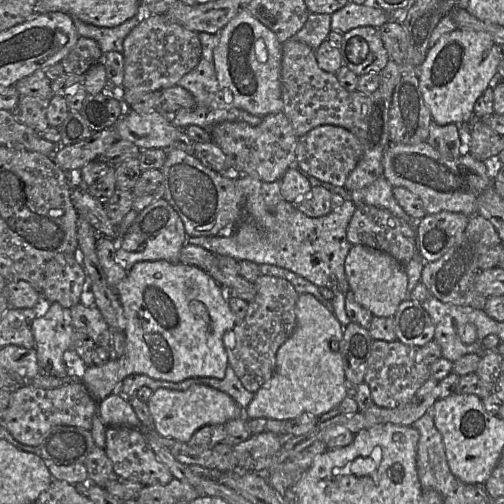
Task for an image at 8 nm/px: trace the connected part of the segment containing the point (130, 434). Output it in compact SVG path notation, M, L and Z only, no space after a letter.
M107 427L104 451L112 463L114 474L119 479L137 481L143 486L166 485L174 479L169 469L156 457L144 435L137 428Z

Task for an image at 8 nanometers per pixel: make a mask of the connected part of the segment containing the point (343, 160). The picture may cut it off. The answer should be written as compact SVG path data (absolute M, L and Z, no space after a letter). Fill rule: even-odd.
M321 125L299 138L296 146L296 165L307 176L333 186L344 187L362 154L363 146L353 133L340 126Z

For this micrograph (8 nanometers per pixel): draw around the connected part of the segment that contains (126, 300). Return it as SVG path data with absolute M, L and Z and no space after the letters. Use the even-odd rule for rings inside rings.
M140 261L134 264L125 279L116 286L115 291L126 318L125 352L121 357L109 359L104 364L92 364L76 371L76 378L85 385L97 403L115 392L122 380L132 374L142 374L168 382L200 377L225 377L229 363L224 336L233 331L236 317L223 288L208 273L197 266L181 262Z

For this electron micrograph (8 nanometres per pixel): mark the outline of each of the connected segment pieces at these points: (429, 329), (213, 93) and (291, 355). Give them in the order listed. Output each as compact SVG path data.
M407 298L400 303L393 316L397 339L420 348L434 339L435 326L421 303Z
M200 32L198 37L202 48L200 61L194 69L182 77L177 85L193 95L195 106L178 110L172 124L182 130L190 125L196 125L208 131L223 122L246 122L251 126L259 125L263 117L237 108L233 104L231 95L221 87L218 81L214 63L214 49L219 42L219 34Z
M309 293L299 294L295 313L296 327L277 352L272 378L254 394L246 409L249 419L290 420L302 414L320 417L338 407L347 396L339 347L344 337L344 327L333 312Z

